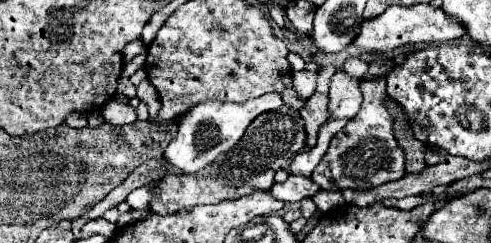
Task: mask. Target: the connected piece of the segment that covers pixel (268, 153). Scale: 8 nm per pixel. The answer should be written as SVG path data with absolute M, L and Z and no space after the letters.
M270 111L256 117L244 137L236 143L230 153L222 153L210 167L194 175L164 175L154 185L154 197L150 201L150 211L156 215L170 215L178 211L192 211L198 205L220 203L224 199L240 199L258 189L270 189L274 185L274 173L288 165L288 161L304 149L306 133L302 117L298 111Z

